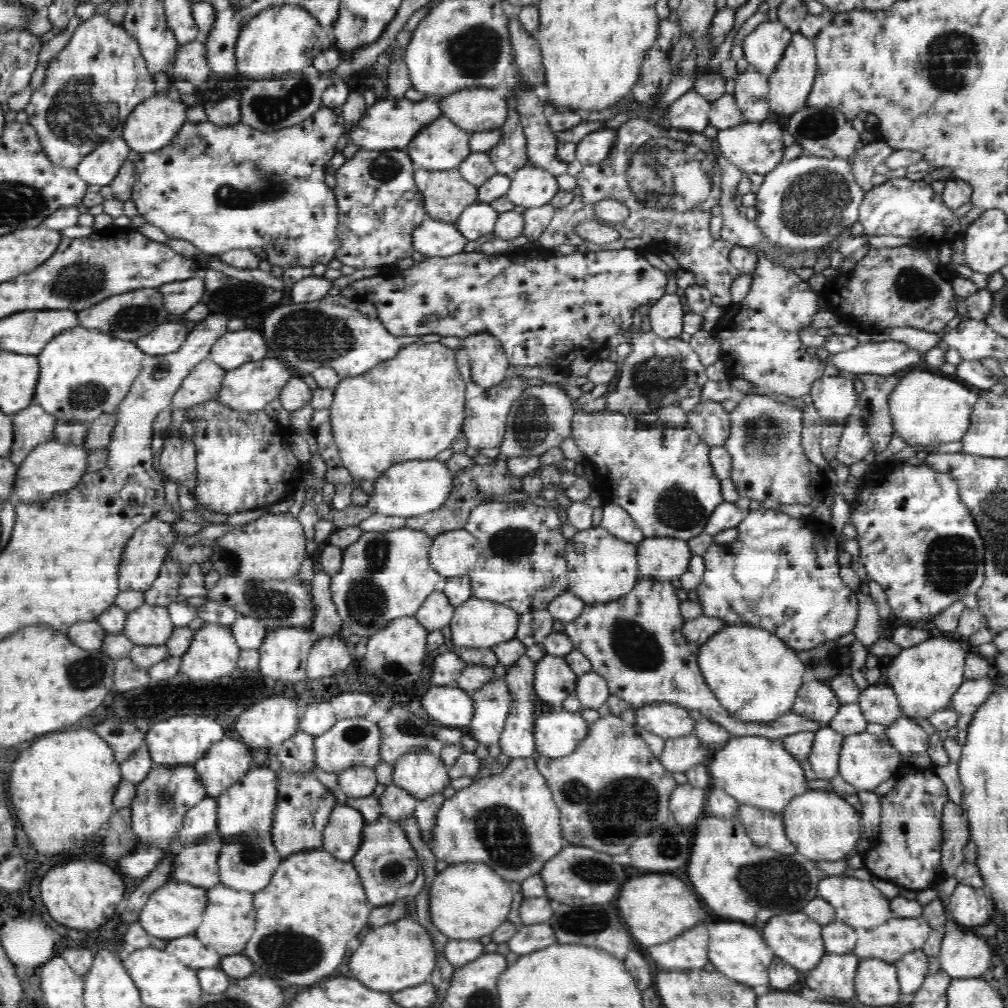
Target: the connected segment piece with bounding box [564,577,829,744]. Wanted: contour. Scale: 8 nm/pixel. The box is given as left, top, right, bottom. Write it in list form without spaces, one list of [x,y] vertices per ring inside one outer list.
[[[641,577],[634,588],[620,598],[619,601],[603,605],[587,605],[584,612],[570,624],[566,624],[564,633],[570,637],[573,646],[578,652],[584,654],[591,662],[591,672],[598,674],[608,683],[611,694],[616,694],[624,700],[625,704],[636,710],[652,703],[676,703],[687,711],[699,710],[703,717],[711,722],[723,726],[735,738],[744,736],[758,736],[775,740],[783,744],[784,738],[802,732],[816,733],[822,728],[828,728],[829,723],[806,717],[800,713],[792,712],[786,718],[774,725],[742,725],[731,718],[728,712],[720,706],[714,693],[706,684],[703,673],[698,664],[700,645],[690,642],[683,635],[686,619],[682,616],[682,601],[676,595],[676,588],[668,582],[656,582]]]

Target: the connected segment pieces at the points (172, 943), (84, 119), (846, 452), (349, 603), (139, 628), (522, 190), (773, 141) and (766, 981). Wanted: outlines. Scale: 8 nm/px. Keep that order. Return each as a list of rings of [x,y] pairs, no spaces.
[[[195,935],[170,939],[165,949],[193,969],[219,967],[224,957],[208,948]]]
[[[104,10],[80,21],[68,46],[50,62],[44,86],[35,90],[24,111],[30,124],[38,131],[48,157],[62,166],[76,167],[81,158],[98,145],[123,138],[124,126],[132,111],[156,94],[156,84],[153,75],[148,72],[140,43],[123,23],[118,24],[110,18],[110,10]]]
[[[857,414],[844,424],[845,430],[836,456],[842,466],[850,467],[858,464],[858,462],[864,461],[864,458],[871,452],[872,442],[861,424]]]
[[[408,529],[385,534],[366,533],[359,542],[344,550],[341,569],[331,576],[331,599],[343,618],[346,628],[356,636],[374,636],[378,630],[386,628],[390,622],[400,618],[415,617],[419,608],[424,606],[426,598],[436,590],[440,575],[429,563],[429,552],[433,539],[424,532]]]
[[[144,603],[128,614],[124,634],[137,645],[164,644],[177,626],[168,607]]]
[[[526,165],[512,176],[507,198],[525,209],[550,205],[561,192],[556,177],[547,170]]]
[[[766,121],[744,122],[742,125],[719,130],[716,142],[720,149],[721,157],[748,176],[752,176],[752,174],[768,176],[785,161],[784,128],[777,123],[768,123]]]
[[[720,922],[712,924],[708,934],[708,958],[714,971],[746,986],[770,986],[769,966],[776,956],[755,927],[742,926],[736,922]]]

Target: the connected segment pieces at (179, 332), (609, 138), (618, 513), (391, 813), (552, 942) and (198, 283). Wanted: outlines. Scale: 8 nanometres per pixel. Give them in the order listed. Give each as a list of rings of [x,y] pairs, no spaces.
[[[166,321],[136,343],[147,355],[156,357],[176,352],[187,341],[188,334],[190,330],[181,322]]]
[[[609,128],[588,134],[577,144],[576,158],[584,167],[600,164],[610,156],[618,142],[618,129]]]
[[[603,504],[601,527],[610,532],[616,539],[638,545],[645,540],[644,534],[636,527],[636,523],[628,513],[619,506]]]
[[[393,784],[386,786],[386,790],[380,796],[382,814],[401,825],[406,824],[406,818],[413,816],[416,803],[413,796]]]
[[[547,924],[522,925],[508,942],[510,952],[521,956],[528,956],[534,952],[558,945],[553,930]]]
[[[196,271],[188,280],[171,282],[160,286],[166,306],[172,314],[184,315],[188,310],[203,302],[207,293],[205,271]]]

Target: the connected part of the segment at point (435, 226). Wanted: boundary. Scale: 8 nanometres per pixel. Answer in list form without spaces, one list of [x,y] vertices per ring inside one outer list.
[[[428,218],[415,230],[414,250],[425,258],[448,258],[464,253],[468,241],[456,224]]]

